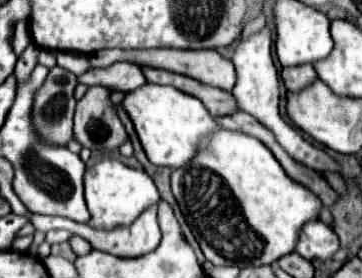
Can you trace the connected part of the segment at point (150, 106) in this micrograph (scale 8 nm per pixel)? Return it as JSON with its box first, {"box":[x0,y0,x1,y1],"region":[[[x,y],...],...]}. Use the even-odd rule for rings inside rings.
{"box":[123,85,219,169],"region":[[[141,85],[141,89],[135,89],[133,93],[125,95],[123,109],[131,117],[139,141],[153,165],[167,165],[177,169],[179,165],[189,163],[197,151],[199,137],[219,129],[215,117],[209,115],[209,111],[199,99],[165,85]]]}

